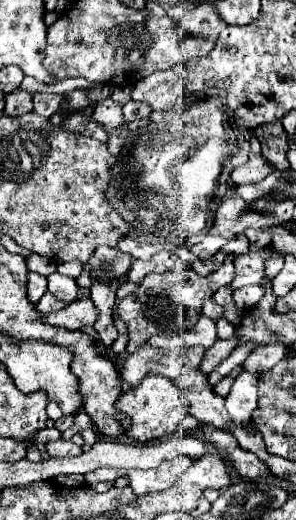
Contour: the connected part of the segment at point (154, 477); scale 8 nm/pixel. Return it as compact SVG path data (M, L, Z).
M177 456L171 462L163 462L155 470L129 470L129 482L135 494L149 494L169 488L181 474L187 472L187 468L193 464L189 456Z

